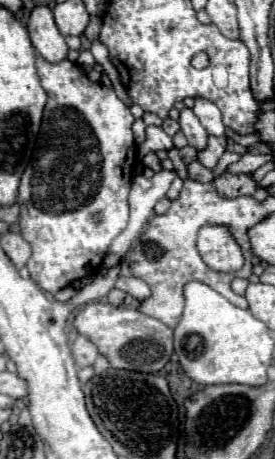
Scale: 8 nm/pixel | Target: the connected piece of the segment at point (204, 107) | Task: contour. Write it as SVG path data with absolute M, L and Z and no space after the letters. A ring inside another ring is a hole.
M197 98L195 106L193 106L193 112L201 120L201 124L205 126L205 130L209 134L225 136L225 126L223 126L223 120L221 120L221 110L213 102L209 102L205 98Z

